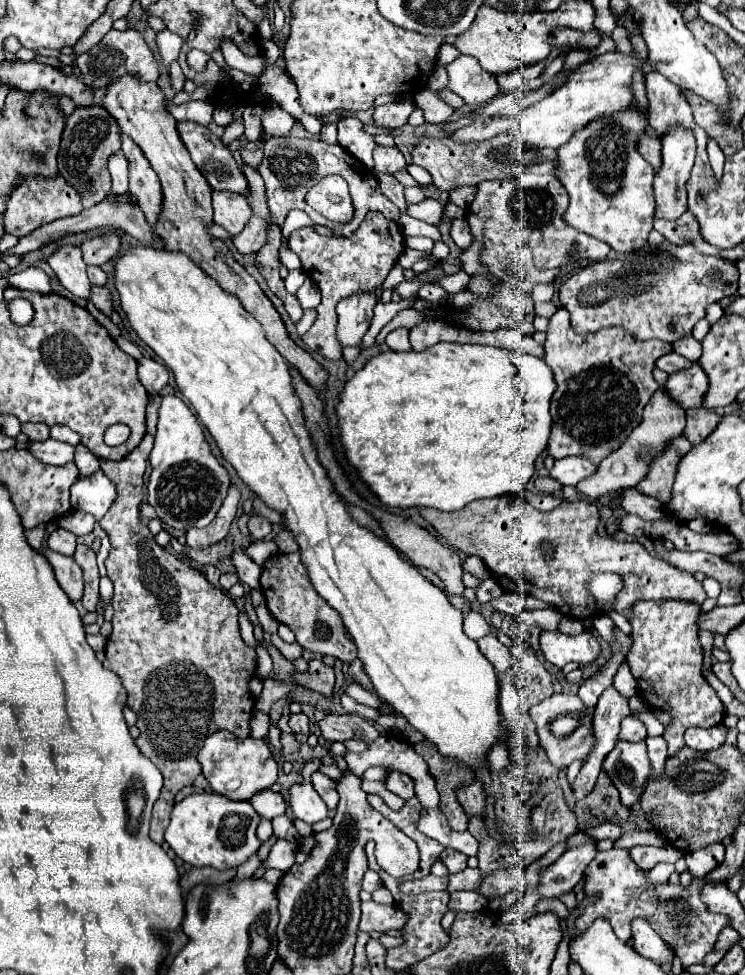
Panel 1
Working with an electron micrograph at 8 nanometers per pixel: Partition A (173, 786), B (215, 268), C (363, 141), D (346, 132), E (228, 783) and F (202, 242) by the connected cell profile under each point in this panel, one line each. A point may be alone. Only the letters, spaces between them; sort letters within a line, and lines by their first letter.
A
B F
C D
E

